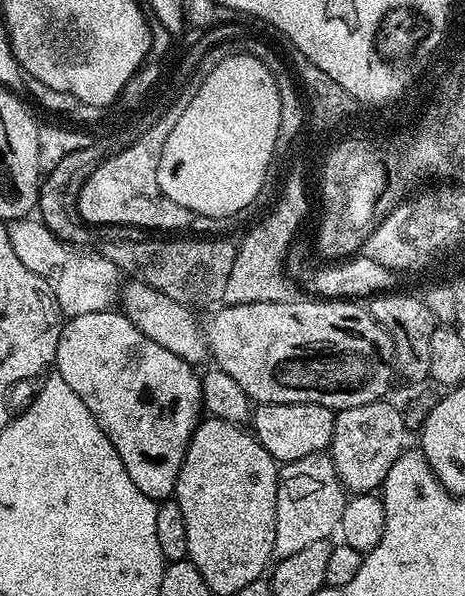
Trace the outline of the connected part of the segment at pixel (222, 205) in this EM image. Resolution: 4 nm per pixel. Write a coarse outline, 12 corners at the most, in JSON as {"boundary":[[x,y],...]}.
{"boundary":[[238,52],[206,77],[157,175],[203,218],[262,192],[281,96]]}

